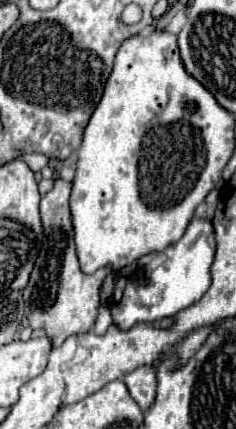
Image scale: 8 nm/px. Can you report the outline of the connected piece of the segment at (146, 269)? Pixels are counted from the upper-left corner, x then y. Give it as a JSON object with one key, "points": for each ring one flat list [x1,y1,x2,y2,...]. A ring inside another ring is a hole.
{"points":[[192,218,184,236,162,250,162,258,166,258,164,262,158,260,160,254,152,254,122,268,118,272,116,292,110,302,114,324,120,330,130,330,136,324,152,324,162,318,172,318,180,310,198,302,212,282,210,266,214,262,214,252,216,242,212,224,202,218]]}

